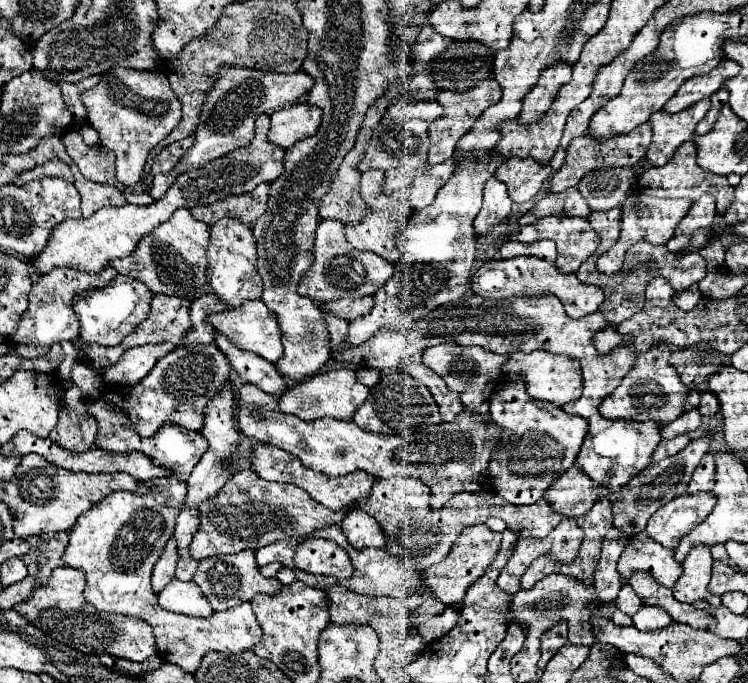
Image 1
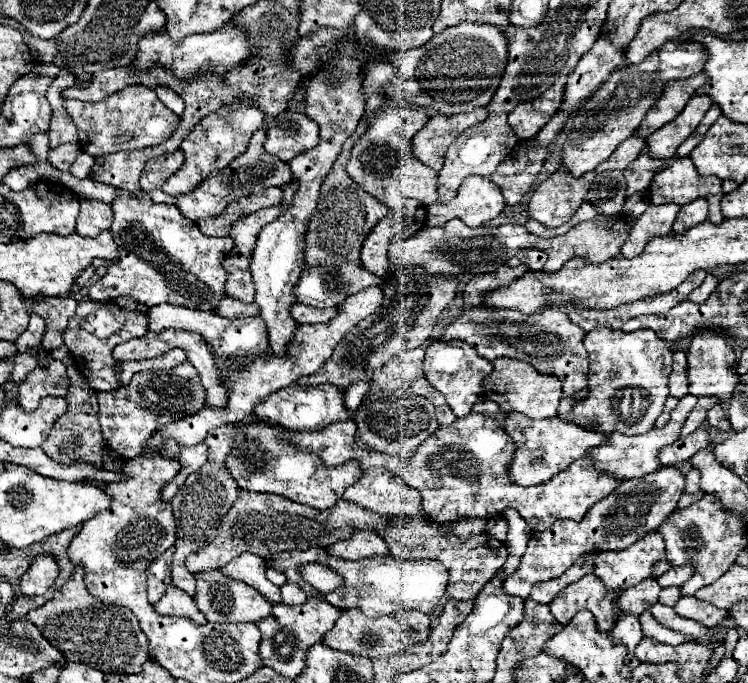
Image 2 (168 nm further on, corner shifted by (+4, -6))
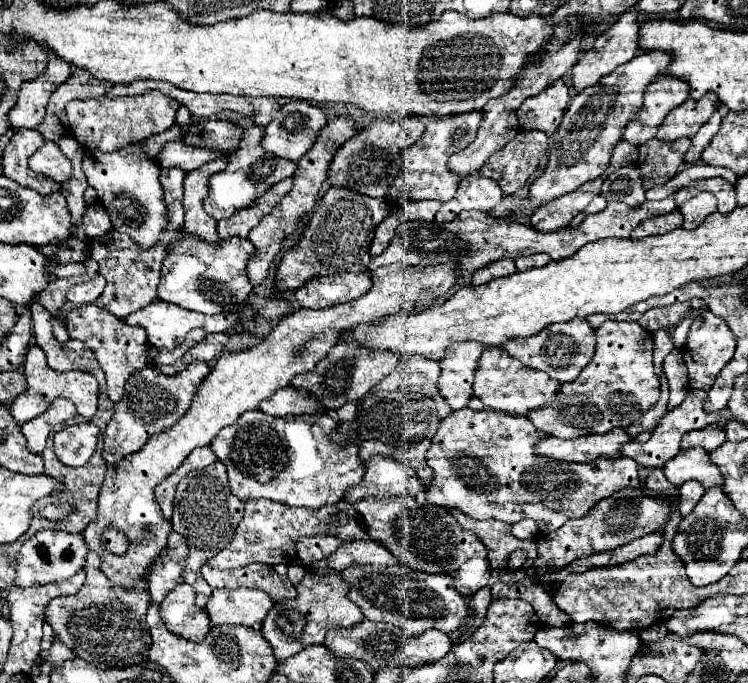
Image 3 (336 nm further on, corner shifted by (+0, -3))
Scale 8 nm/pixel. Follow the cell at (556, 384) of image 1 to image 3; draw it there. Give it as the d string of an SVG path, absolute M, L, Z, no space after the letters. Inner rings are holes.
M492 347L486 349L480 357L480 365L474 379L474 395L488 407L496 411L504 411L508 415L528 415L532 409L540 409L548 405L548 401L556 399L560 383L550 379L546 373L530 369L522 365L518 359L510 357L506 351Z

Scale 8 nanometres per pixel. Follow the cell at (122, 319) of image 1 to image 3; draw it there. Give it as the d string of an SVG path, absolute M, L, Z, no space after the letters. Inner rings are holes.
M86 303L86 305L78 305L68 313L68 333L72 339L82 341L84 345L88 345L88 349L92 349L92 353L96 353L96 359L102 367L102 371L106 373L106 389L108 389L108 397L112 401L120 401L124 397L124 385L128 381L128 377L146 367L146 333L140 327L132 327L128 323L124 323L122 319L114 317L112 313L108 313L106 309L94 305L94 303Z

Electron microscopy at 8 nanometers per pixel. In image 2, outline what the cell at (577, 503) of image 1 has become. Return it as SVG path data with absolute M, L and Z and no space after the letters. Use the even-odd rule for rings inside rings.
M472 412L464 418L456 418L450 426L440 426L424 444L420 444L416 456L408 462L400 460L398 456L388 456L382 452L376 454L358 448L354 442L354 426L354 420L340 420L316 432L290 432L288 438L292 440L292 444L316 452L328 466L340 466L348 460L360 460L362 470L388 468L422 494L424 514L438 524L454 522L464 516L498 518L510 506L526 522L542 522L544 530L558 520L582 520L596 502L614 492L622 482L608 472L596 470L594 460L590 456L584 456L570 464L570 468L558 472L542 484L528 488L512 484L512 480L508 478L508 468L512 464L516 444L508 436L504 426L488 414Z

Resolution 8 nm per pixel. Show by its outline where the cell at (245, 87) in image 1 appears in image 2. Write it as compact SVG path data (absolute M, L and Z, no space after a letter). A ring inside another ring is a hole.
M236 102L228 108L220 108L214 114L208 114L184 140L182 140L182 152L184 152L184 164L182 168L170 176L170 180L164 184L166 194L190 194L196 184L206 180L212 172L218 172L226 168L234 158L238 158L250 142L250 136L262 126L264 114L260 108L256 108L252 102Z

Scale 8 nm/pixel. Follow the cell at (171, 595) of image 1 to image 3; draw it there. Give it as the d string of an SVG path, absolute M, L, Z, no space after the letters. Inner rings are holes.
M186 583L172 589L160 603L160 617L172 633L200 641L210 629L210 617L204 609L196 609L194 589Z

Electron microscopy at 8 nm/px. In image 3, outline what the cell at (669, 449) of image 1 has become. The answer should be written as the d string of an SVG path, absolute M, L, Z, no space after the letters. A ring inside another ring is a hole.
M708 425L706 429L686 433L686 435L682 437L680 449L686 451L686 449L692 449L692 447L702 447L702 449L706 449L706 451L710 453L710 451L714 451L716 447L720 447L724 441L726 441L726 435L724 435L722 427L718 427L718 425L714 425L714 427Z

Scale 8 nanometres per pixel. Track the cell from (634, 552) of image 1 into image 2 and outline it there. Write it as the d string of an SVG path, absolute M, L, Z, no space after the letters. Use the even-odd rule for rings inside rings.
M650 532L620 552L598 552L594 558L594 572L610 590L626 590L650 578L652 564L660 556L664 556L664 540L658 532Z

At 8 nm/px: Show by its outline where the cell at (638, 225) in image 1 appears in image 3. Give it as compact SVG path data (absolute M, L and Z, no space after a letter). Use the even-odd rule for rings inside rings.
M676 209L672 213L660 215L660 217L650 217L648 221L642 221L634 231L632 231L632 239L644 239L650 235L662 235L668 233L672 229L678 229L682 225L682 213Z

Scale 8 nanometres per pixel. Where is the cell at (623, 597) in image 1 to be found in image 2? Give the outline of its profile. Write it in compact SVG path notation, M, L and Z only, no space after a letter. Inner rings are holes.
M646 578L640 584L624 590L618 600L620 612L640 616L644 610L648 610L652 604L658 602L661 589L654 578Z

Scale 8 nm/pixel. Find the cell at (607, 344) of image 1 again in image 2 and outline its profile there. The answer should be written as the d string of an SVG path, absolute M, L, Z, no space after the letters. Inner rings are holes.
M596 328L584 336L584 346L590 356L588 368L588 396L562 396L558 406L558 418L570 424L576 424L584 430L594 430L602 434L620 432L626 436L644 434L654 428L654 420L660 416L664 402L668 398L668 374L672 372L672 348L660 340L652 330L610 330L610 328Z

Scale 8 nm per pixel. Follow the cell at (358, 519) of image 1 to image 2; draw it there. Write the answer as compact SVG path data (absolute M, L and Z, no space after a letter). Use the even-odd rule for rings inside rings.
M356 532L352 540L332 544L328 548L328 554L334 558L344 558L344 560L362 560L376 554L388 556L390 550L388 550L388 544L374 532Z

